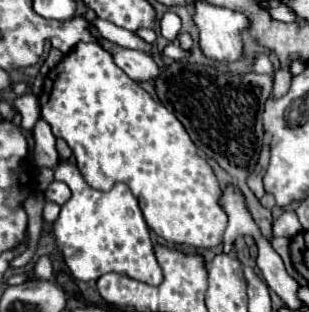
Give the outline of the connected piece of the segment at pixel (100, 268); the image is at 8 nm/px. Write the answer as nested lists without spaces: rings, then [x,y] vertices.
[[[69,160],[57,164],[55,180],[65,182],[71,188],[71,198],[61,206],[61,214],[53,224],[53,236],[67,268],[77,280],[91,282],[107,272],[117,272],[151,286],[163,282],[149,228],[143,220],[137,198],[125,184],[115,184],[109,192],[95,190],[83,180],[77,164]]]

